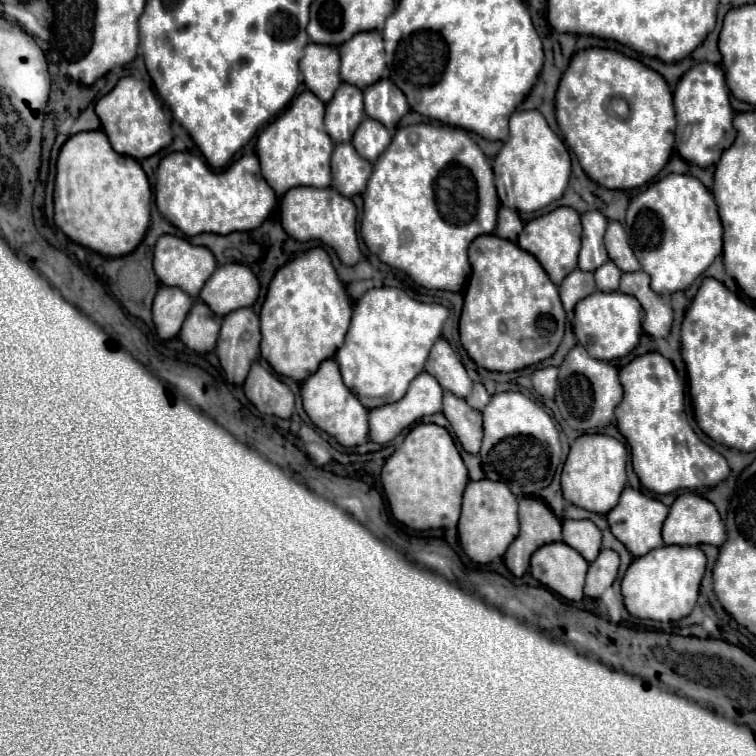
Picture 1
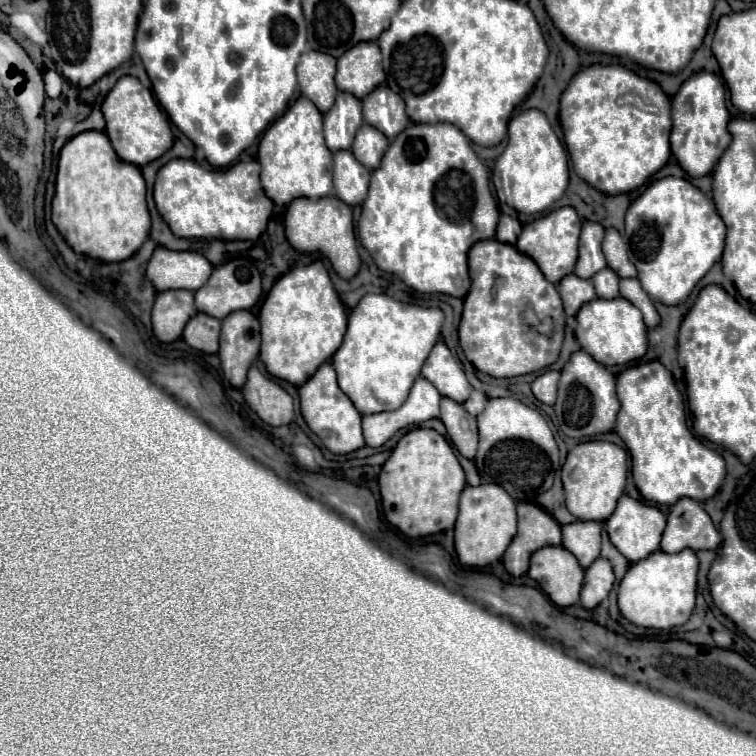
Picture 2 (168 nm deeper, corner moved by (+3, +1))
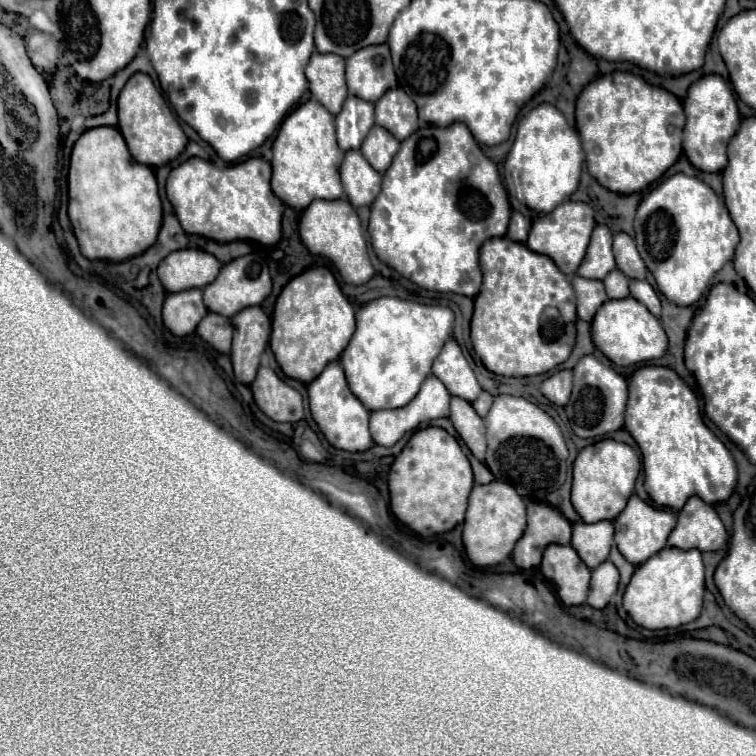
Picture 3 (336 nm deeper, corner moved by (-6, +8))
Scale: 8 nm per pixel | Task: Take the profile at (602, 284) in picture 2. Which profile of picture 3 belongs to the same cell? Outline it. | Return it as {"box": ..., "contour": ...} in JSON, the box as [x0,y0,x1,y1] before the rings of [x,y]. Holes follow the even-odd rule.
{"box":[604,269,628,299],"contour":[[[614,269],[614,271],[610,271],[610,275],[606,275],[604,287],[606,287],[606,293],[610,299],[628,297],[628,277],[620,269]]]}

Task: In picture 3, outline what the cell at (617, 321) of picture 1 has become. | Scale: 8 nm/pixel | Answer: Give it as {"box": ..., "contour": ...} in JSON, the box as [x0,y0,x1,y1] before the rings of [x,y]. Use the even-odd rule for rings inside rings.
{"box":[592,297,668,365],"contour":[[[634,297],[626,299],[608,299],[594,315],[592,323],[592,341],[594,345],[614,363],[614,365],[634,365],[650,359],[658,359],[664,355],[668,347],[668,337],[660,325],[660,321],[646,311],[642,303]]]}

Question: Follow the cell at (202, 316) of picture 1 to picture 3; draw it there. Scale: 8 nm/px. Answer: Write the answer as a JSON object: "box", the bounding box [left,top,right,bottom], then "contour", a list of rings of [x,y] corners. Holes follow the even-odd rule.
{"box":[196,313,234,353],"contour":[[[208,313],[196,329],[196,333],[220,353],[230,353],[232,331],[234,327],[230,319],[226,319],[224,315],[214,315],[214,313]]]}

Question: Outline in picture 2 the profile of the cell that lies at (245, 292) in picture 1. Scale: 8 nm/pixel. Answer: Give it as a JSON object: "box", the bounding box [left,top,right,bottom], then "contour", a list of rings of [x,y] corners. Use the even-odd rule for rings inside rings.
{"box":[195,258,261,320],"contour":[[[233,258],[221,266],[217,266],[209,278],[209,282],[195,292],[195,306],[199,312],[209,314],[213,318],[223,320],[227,314],[235,310],[249,310],[261,298],[261,274],[251,260]]]}

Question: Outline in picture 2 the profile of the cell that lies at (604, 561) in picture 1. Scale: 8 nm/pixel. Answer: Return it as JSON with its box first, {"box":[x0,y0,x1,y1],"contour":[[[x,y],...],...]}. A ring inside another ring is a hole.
{"box":[581,558,615,608],"contour":[[[597,558],[597,562],[593,562],[589,570],[585,570],[581,604],[585,608],[595,608],[597,604],[601,604],[609,596],[609,590],[613,588],[613,580],[615,580],[613,568],[609,566],[609,562],[605,562],[603,558]]]}

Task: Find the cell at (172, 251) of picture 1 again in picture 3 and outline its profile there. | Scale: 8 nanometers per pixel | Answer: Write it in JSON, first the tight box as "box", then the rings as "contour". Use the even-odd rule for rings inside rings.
{"box":[158,249,222,293],"contour":[[[180,249],[166,255],[158,265],[158,277],[166,291],[176,293],[192,287],[206,287],[212,283],[220,271],[222,263],[198,249]]]}

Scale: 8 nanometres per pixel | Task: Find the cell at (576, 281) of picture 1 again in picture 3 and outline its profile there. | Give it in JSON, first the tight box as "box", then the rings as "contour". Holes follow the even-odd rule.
{"box":[572,275,608,321],"contour":[[[580,275],[572,277],[572,287],[576,291],[576,307],[578,317],[584,321],[592,321],[596,309],[608,299],[606,291],[602,287],[602,281],[594,279],[582,279]]]}

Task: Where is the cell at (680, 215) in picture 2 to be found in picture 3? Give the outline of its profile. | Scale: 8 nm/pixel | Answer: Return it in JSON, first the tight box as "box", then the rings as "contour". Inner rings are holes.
{"box":[634,173,740,305],"contour":[[[684,173],[668,177],[642,199],[634,231],[638,251],[652,271],[658,289],[676,305],[696,303],[710,285],[710,279],[726,261],[732,261],[740,241],[724,201],[702,179]]]}

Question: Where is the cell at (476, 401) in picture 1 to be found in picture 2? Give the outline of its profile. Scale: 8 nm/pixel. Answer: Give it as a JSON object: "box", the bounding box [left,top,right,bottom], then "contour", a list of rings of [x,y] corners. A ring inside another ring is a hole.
{"box":[463,390,487,416],"contour":[[[473,390],[471,396],[469,396],[469,400],[463,404],[463,408],[465,408],[471,416],[479,416],[481,410],[485,408],[485,402],[487,402],[487,396],[485,396],[483,392],[479,392],[479,390]]]}

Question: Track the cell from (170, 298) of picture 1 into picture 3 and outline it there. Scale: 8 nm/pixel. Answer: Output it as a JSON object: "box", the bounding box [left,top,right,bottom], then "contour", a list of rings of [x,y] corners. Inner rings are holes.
{"box":[164,289,208,335],"contour":[[[202,289],[198,291],[178,291],[174,295],[166,295],[164,301],[164,325],[174,335],[190,335],[200,319],[208,313],[208,309],[202,303]]]}

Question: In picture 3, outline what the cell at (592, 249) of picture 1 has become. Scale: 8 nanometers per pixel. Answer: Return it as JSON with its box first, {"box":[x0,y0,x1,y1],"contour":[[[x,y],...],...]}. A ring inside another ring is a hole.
{"box":[578,225,616,279],"contour":[[[596,225],[586,251],[586,259],[578,267],[578,275],[586,279],[604,279],[616,267],[612,253],[612,231],[608,225]]]}

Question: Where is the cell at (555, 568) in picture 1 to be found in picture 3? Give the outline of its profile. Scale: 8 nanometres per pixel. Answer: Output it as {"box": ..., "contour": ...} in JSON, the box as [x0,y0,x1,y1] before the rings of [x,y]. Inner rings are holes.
{"box":[542,545,590,605],"contour":[[[550,545],[542,557],[542,575],[556,583],[564,605],[586,603],[590,587],[590,569],[582,563],[572,545]]]}

